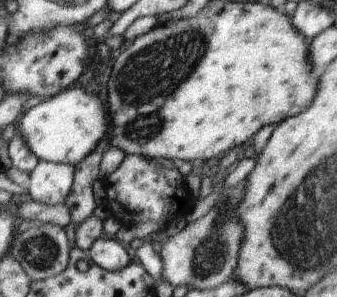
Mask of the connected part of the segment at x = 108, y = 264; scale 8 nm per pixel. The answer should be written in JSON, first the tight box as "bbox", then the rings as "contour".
{"bbox":[88,236,133,272],"contour":[[[112,236],[98,238],[88,251],[94,264],[110,272],[116,272],[133,261],[127,249]]]}

